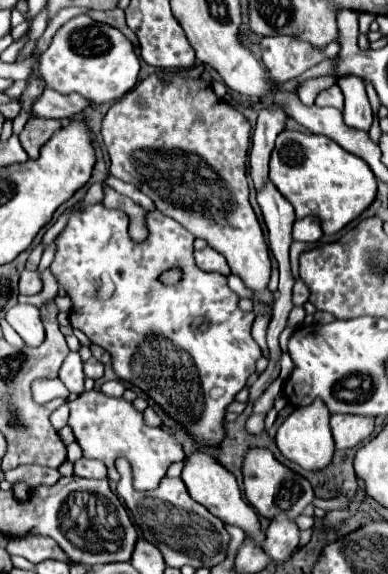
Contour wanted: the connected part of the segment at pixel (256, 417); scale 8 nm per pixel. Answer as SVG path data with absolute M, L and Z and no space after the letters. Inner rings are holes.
M253 414L246 422L246 429L251 434L258 434L264 430L264 419L266 414Z

